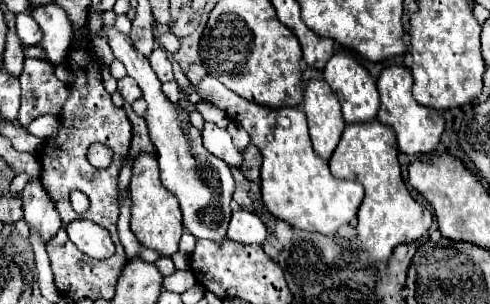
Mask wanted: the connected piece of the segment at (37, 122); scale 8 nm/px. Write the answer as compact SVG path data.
M40 115L28 125L28 131L40 139L52 139L52 135L56 135L58 129L60 121L54 115Z

